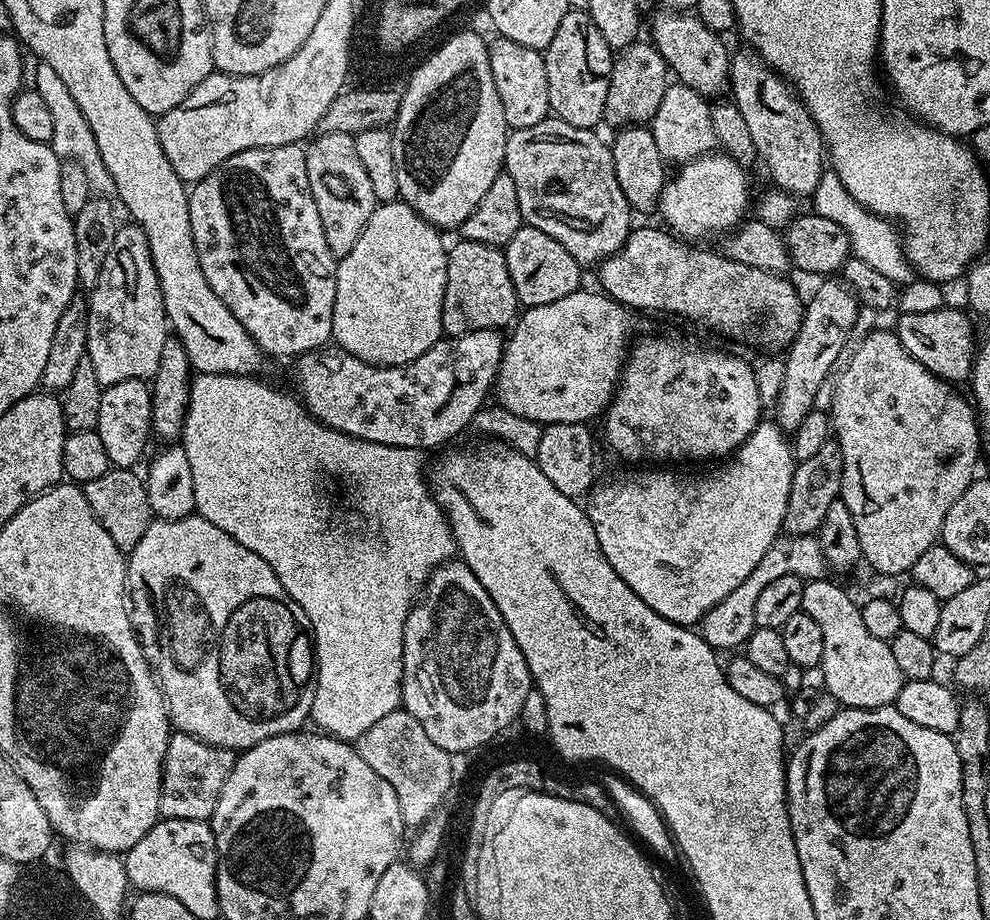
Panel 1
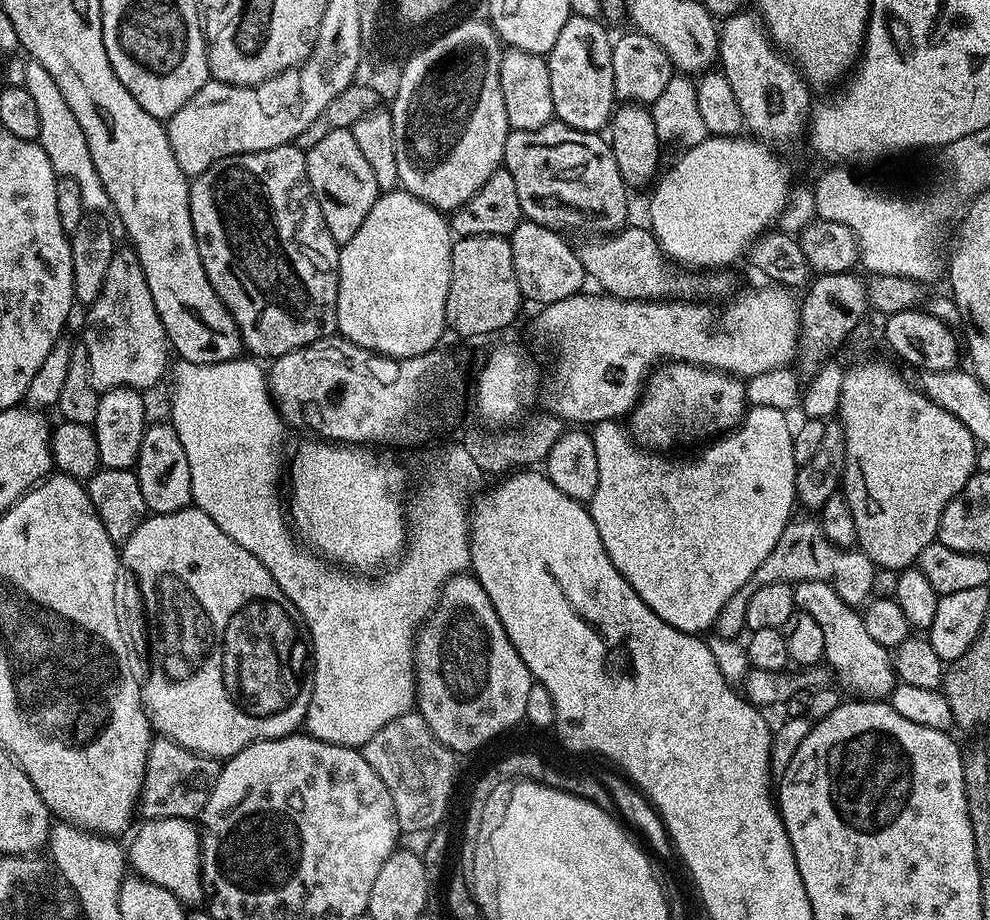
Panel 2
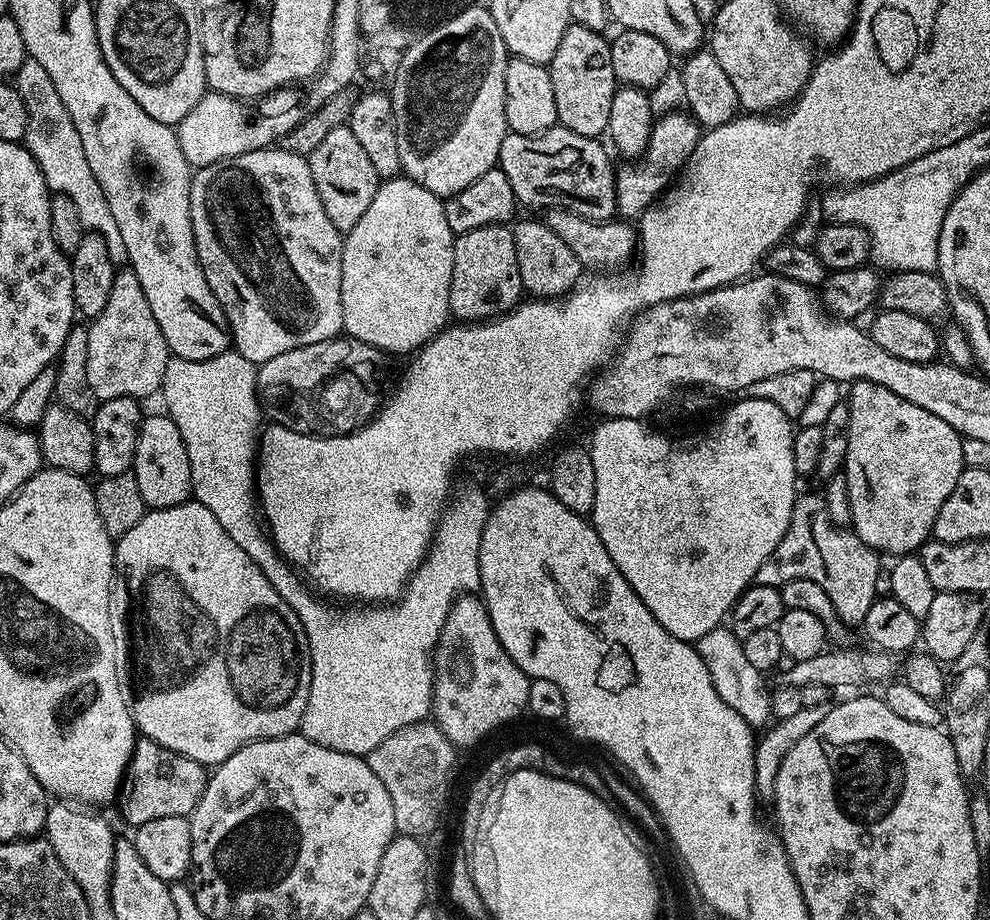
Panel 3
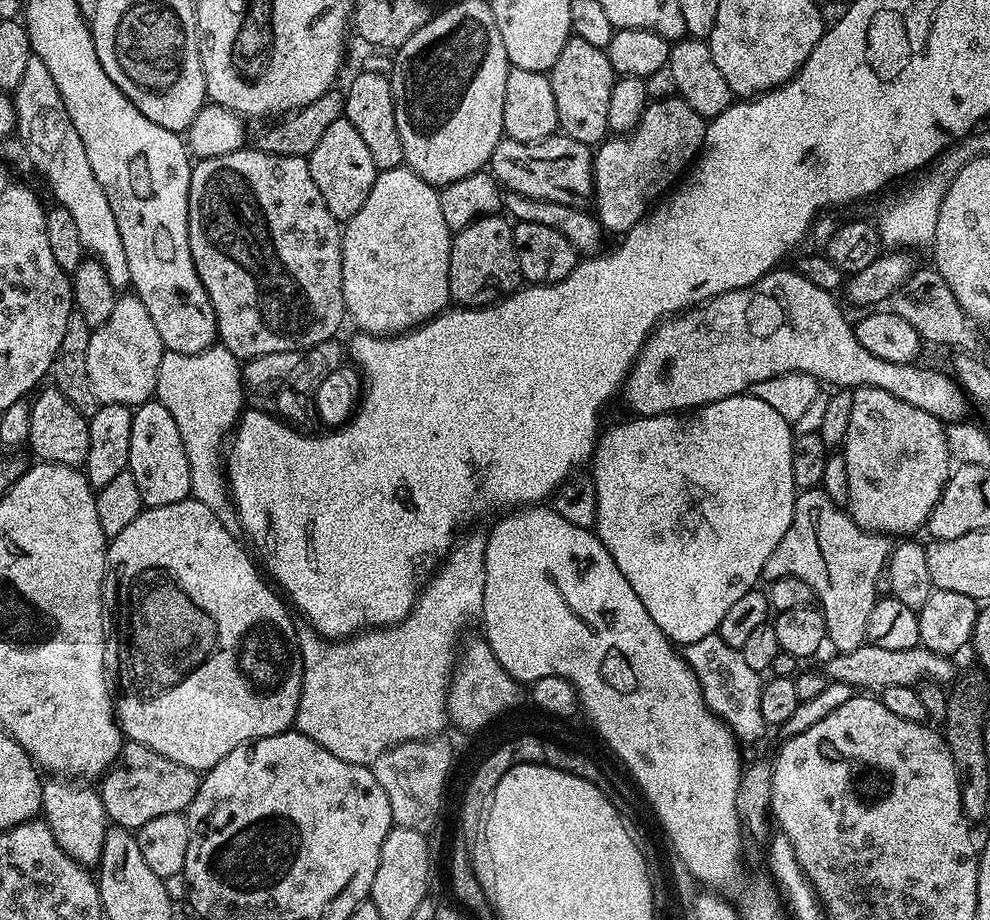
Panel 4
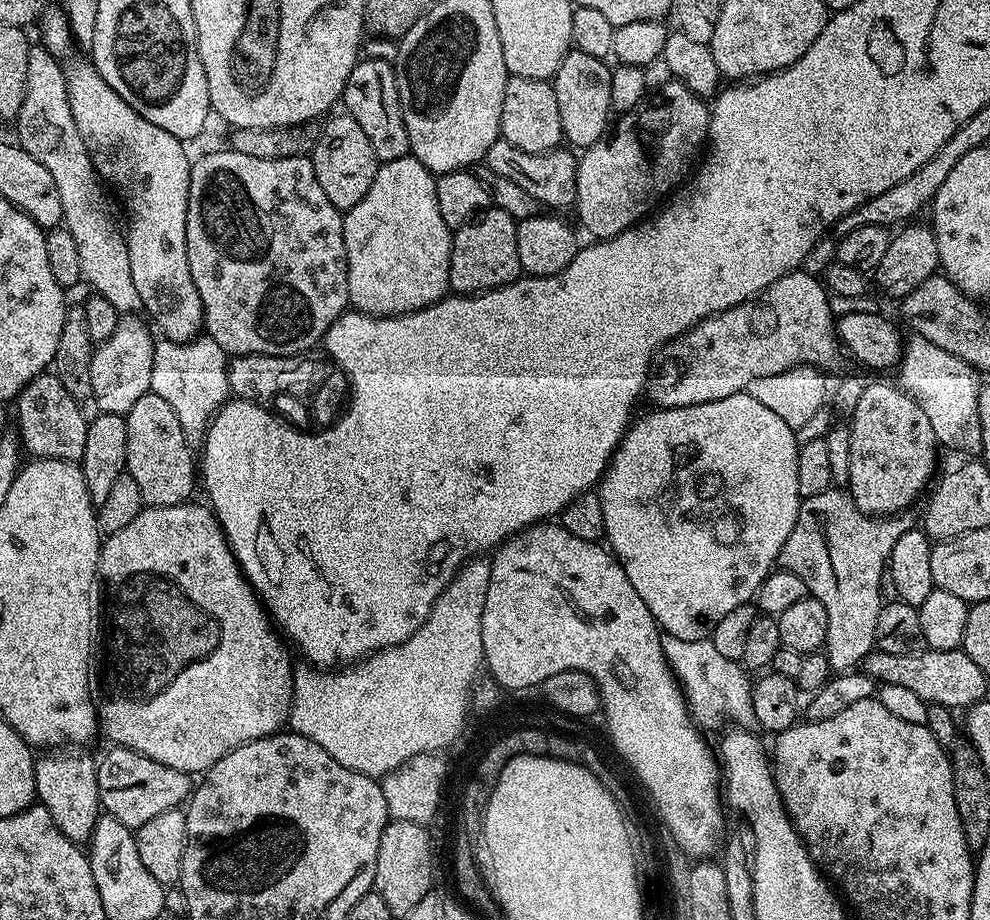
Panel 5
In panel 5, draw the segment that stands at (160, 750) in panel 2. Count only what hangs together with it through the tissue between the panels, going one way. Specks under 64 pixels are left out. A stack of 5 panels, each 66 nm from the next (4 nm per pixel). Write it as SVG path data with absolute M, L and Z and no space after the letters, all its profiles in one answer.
M112 746L109 749L104 757L99 757L96 766L100 806L107 815L118 818L122 826L133 830L140 828L150 822L150 818L156 818L171 808L180 808L191 797L194 780L189 773L154 762L154 758L135 752L133 748Z

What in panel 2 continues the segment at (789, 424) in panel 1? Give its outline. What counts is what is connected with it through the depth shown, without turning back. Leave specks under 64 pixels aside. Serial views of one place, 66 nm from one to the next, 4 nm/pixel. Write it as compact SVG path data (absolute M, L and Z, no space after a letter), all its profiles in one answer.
M855 271L851 272L826 272L817 275L809 283L806 291L800 300L800 346L798 349L798 365L801 373L812 374L833 354L832 351L840 343L847 341L851 332L864 317L868 315L868 285L863 275L856 276Z

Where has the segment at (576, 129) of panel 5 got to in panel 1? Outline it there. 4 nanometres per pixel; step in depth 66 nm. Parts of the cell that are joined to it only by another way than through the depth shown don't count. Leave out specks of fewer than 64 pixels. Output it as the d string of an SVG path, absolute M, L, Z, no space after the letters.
M572 8L562 22L558 22L558 30L554 30L554 38L542 55L548 83L548 107L555 119L570 122L570 126L595 129L596 123L604 120L606 90L610 90L614 59L614 50L606 38L602 38L598 22L594 22L585 9Z

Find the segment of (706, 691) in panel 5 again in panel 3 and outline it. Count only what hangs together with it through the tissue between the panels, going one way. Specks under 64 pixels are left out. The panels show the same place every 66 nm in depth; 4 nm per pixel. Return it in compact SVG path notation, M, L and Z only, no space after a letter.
M720 625L697 640L696 647L710 672L718 696L732 710L737 710L753 728L765 727L772 716L771 699L768 697L768 690L764 688L763 675L747 660L741 637L736 636L729 627Z

